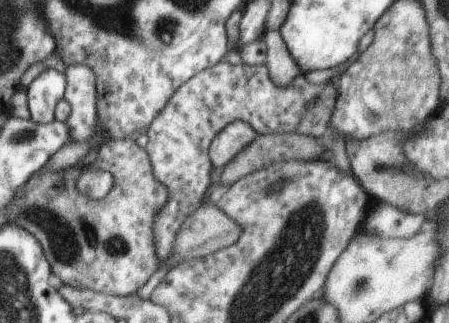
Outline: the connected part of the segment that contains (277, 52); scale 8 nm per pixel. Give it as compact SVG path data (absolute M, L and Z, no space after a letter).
M265 29L263 37L267 47L266 66L269 67L273 81L284 89L294 81L294 77L302 74L302 71L290 57L280 30Z

